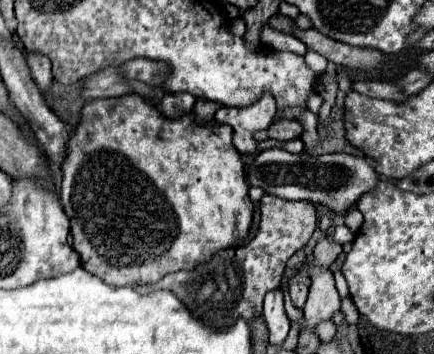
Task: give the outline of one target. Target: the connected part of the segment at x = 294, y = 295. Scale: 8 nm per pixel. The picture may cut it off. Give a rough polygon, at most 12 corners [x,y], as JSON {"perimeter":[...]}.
{"perimeter":[[291,283],[289,293],[295,307],[307,301],[307,285]]}

